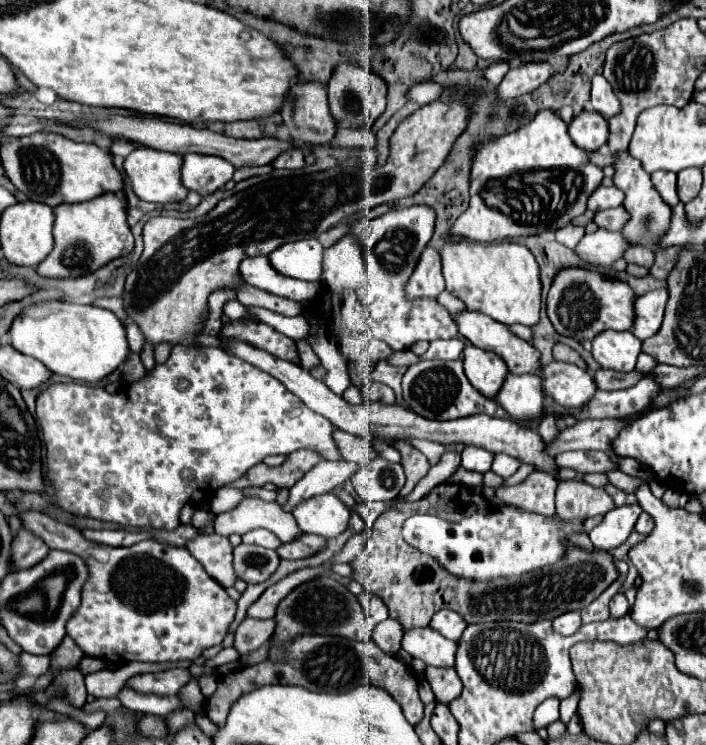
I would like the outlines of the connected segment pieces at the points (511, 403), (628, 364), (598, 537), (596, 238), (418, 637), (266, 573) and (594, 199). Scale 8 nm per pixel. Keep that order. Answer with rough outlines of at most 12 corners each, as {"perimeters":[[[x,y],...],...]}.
{"perimeters":[[[506,374],[496,402],[518,420],[542,414],[538,374]],[[604,330],[592,340],[602,368],[632,372],[642,342]],[[620,506],[590,530],[594,548],[626,542],[640,506]],[[598,228],[576,252],[592,266],[610,266],[632,248],[622,232]],[[436,630],[404,632],[402,648],[428,666],[454,668],[458,644]],[[262,546],[234,548],[234,572],[246,584],[268,580],[278,554]],[[600,186],[590,198],[592,212],[622,206],[624,192],[616,186]]]}

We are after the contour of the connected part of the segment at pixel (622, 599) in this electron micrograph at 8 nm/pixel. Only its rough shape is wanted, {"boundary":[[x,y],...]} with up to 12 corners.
{"boundary":[[622,592],[610,600],[614,618],[626,616],[628,600]]}

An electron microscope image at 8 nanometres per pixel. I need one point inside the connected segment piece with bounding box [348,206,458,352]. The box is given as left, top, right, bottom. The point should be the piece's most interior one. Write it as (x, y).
(392, 244)

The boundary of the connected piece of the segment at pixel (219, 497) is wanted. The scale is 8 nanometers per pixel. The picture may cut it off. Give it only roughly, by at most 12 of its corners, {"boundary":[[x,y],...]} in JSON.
{"boundary":[[220,488],[212,498],[214,512],[226,512],[238,506],[242,490]]}

